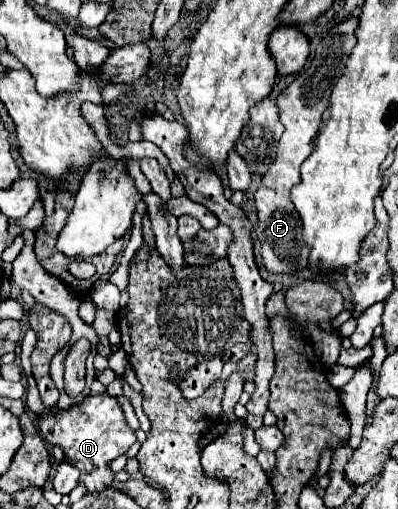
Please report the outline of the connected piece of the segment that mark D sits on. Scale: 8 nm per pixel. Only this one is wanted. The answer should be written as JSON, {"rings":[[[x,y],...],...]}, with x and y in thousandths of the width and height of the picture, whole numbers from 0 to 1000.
{"rings":[[[271,774],[216,782],[186,802],[156,806],[136,817],[101,817],[95,845],[121,872],[151,876],[161,884],[166,904],[201,923],[201,947],[216,955],[221,967],[281,951],[286,927],[271,923],[271,908],[317,892],[317,884],[342,868],[337,845],[317,833],[307,798],[296,794],[291,782]]]}

